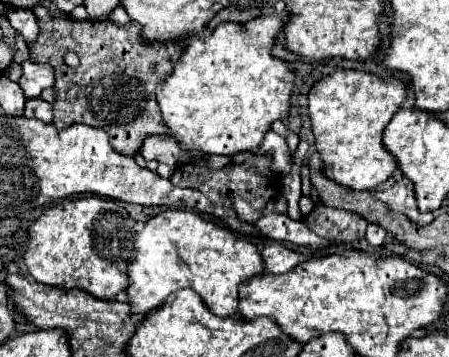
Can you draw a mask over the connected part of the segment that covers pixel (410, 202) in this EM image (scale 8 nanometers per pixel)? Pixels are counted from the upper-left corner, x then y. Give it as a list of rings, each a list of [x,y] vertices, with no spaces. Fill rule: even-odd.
[[[398,177],[398,181],[386,191],[372,191],[372,197],[384,201],[388,205],[388,209],[404,213],[410,221],[414,221],[418,225],[428,225],[432,221],[432,213],[420,213],[418,211],[414,187],[404,177]]]

